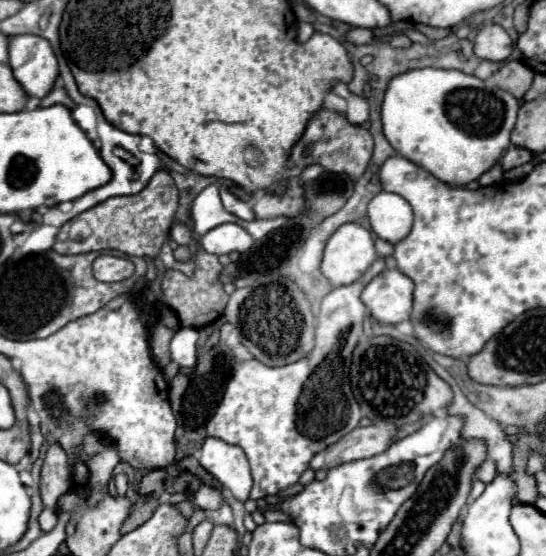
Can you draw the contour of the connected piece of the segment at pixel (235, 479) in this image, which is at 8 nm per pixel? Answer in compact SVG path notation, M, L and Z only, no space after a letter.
M208 437L202 445L200 465L210 475L214 475L222 487L230 489L238 501L244 503L248 499L252 489L252 475L248 459L240 447Z

